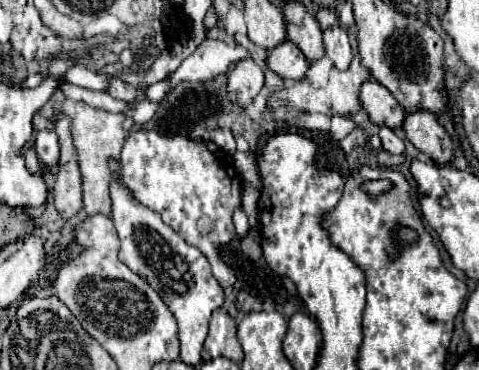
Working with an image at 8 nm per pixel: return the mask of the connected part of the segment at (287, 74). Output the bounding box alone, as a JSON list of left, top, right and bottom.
[267,41,309,81]

